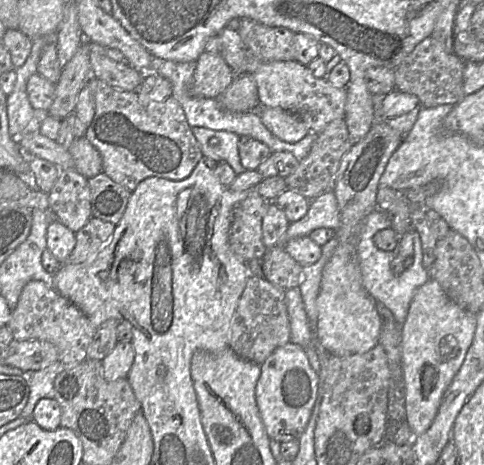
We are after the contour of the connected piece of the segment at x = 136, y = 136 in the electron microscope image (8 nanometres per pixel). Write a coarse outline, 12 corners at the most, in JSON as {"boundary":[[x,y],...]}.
{"boundary":[[89,81],[85,137],[133,192],[183,180],[203,154],[175,97]]}

